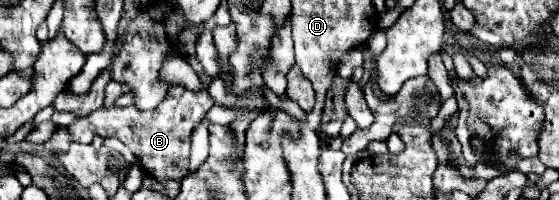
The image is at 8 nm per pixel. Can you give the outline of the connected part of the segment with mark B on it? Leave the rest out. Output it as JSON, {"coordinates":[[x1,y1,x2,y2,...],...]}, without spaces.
{"coordinates":[[176,85,168,91,166,99,152,111,136,111,136,107,98,109,88,117,66,125,66,129,70,133,70,141,76,143,86,143,86,135,116,137,134,153,134,157,142,163,144,171,154,179,158,179,160,183,182,181,188,171,190,135,200,125,212,105,214,99,206,91,188,91]]}

